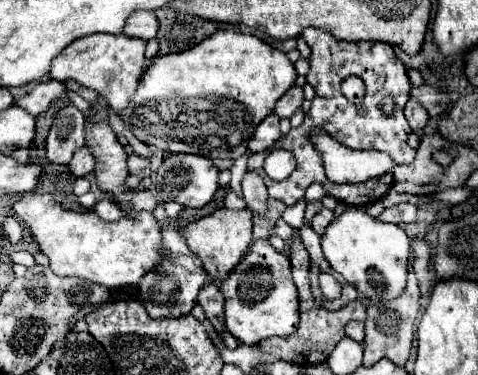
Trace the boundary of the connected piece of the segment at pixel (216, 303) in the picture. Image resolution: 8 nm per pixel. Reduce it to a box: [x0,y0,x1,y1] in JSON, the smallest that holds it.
[198,282,238,348]

